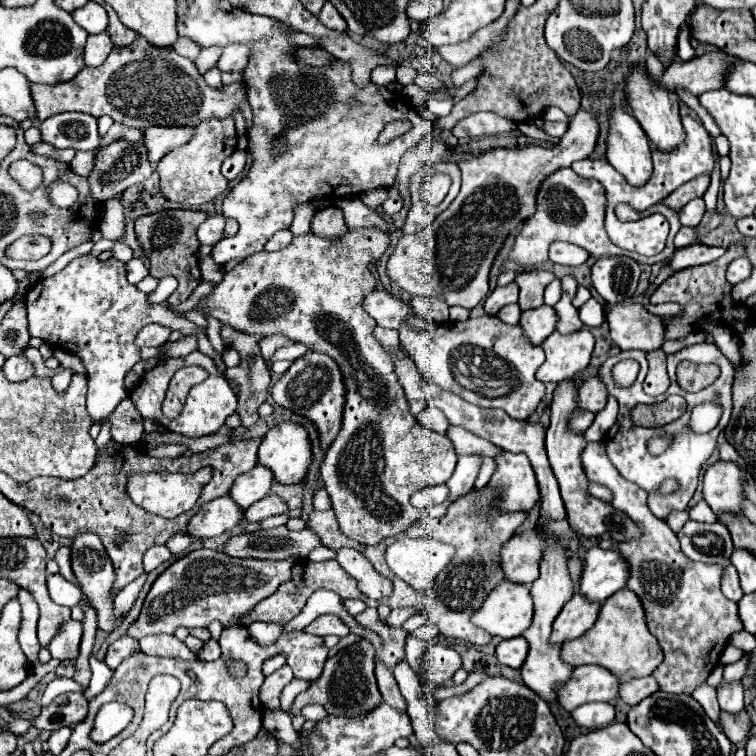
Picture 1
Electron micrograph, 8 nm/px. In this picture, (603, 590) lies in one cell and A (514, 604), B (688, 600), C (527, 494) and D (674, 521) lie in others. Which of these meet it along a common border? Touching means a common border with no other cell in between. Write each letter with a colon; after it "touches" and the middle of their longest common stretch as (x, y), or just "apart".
A: apart
B: touches (626, 562)
C: apart
D: apart

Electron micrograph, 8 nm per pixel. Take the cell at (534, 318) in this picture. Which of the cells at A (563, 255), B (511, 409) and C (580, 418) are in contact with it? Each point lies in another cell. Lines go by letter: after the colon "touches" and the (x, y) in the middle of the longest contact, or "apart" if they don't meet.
A: apart
B: touches (526, 336)
C: apart

